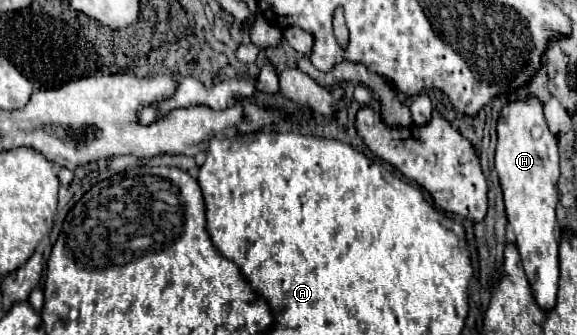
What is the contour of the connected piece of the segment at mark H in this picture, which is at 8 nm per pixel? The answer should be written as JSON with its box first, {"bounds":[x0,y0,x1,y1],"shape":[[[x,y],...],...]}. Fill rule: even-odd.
{"bounds":[496,99,558,313],"shape":[[[538,99],[516,101],[502,107],[498,119],[496,173],[504,193],[508,223],[516,237],[522,267],[526,271],[532,295],[538,307],[548,313],[556,307],[558,297],[558,141],[550,135],[542,105]]]}

